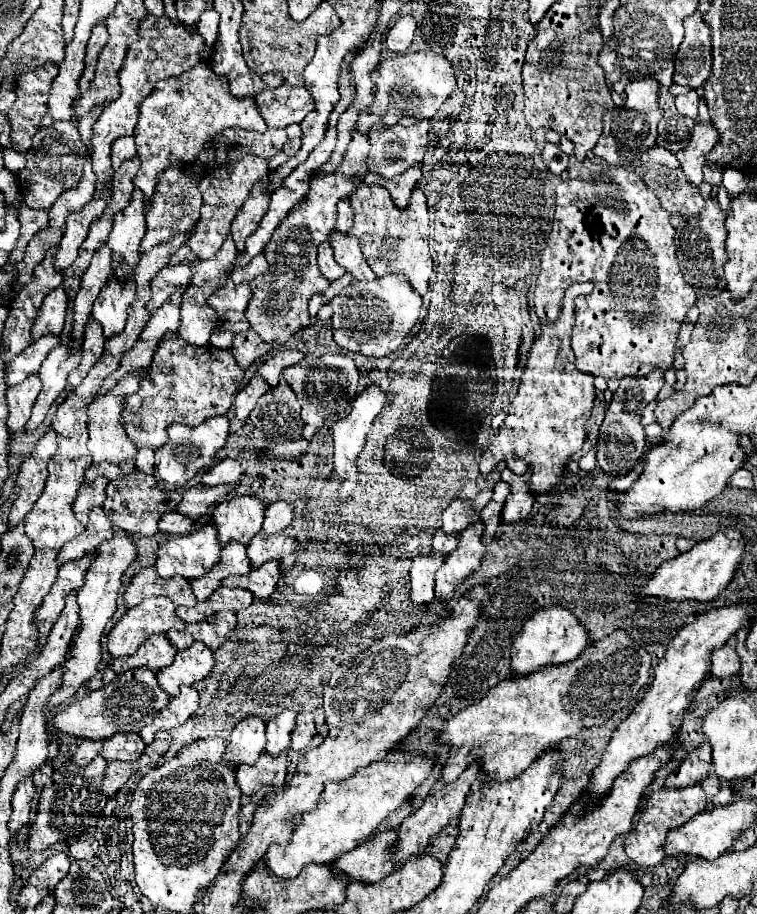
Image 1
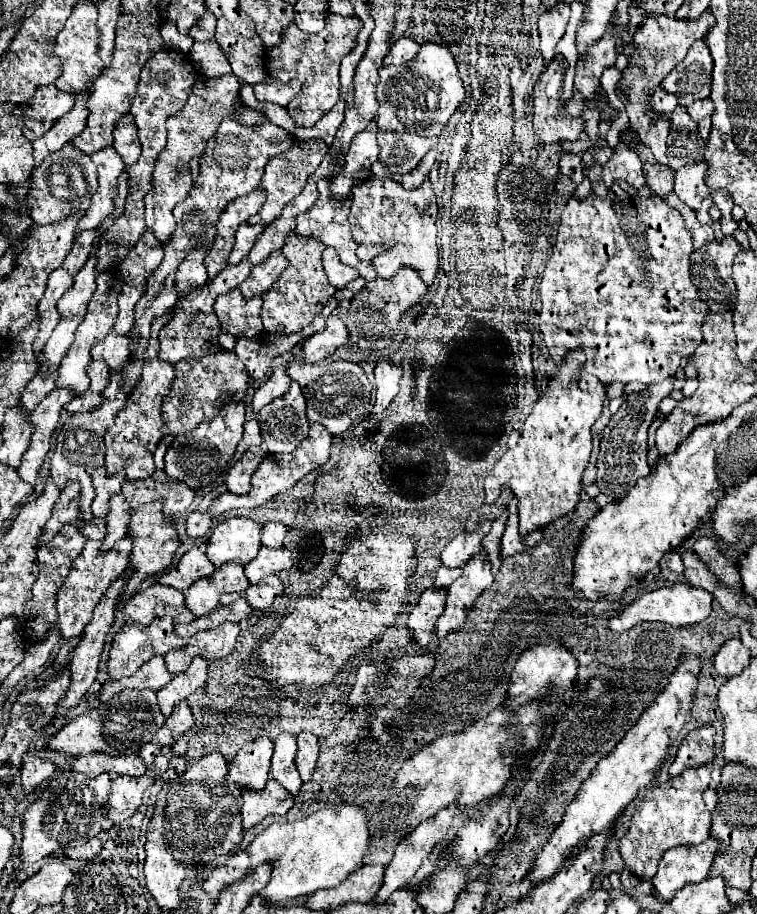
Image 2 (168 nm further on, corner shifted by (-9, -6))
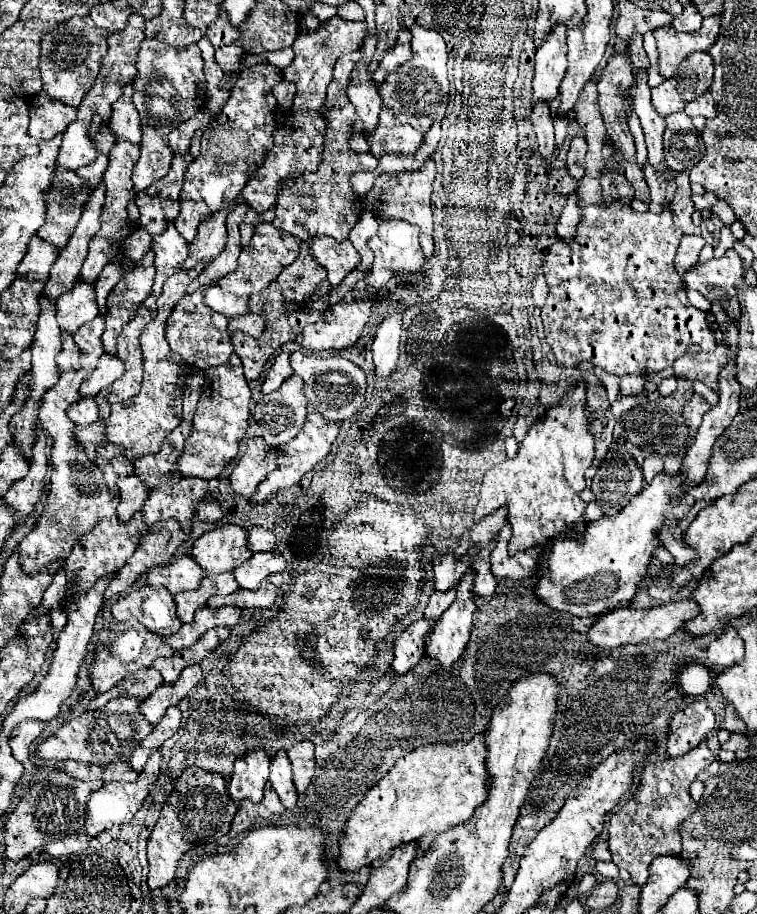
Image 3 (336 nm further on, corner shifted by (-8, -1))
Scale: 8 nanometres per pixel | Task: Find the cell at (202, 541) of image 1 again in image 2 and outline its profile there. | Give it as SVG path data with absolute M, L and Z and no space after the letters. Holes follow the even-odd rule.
M193 546L187 554L183 554L183 558L179 560L179 564L175 566L173 572L159 576L159 584L173 586L173 588L185 592L193 582L213 574L213 570L215 570L215 566L209 562L205 552L197 546Z

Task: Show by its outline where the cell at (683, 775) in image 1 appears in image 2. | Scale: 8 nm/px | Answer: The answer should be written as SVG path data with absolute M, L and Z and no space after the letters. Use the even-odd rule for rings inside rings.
M701 726L691 730L685 740L681 742L677 756L673 764L669 766L671 776L679 776L681 770L685 768L695 768L703 764L711 764L713 760L713 738L715 738L715 728L713 726Z

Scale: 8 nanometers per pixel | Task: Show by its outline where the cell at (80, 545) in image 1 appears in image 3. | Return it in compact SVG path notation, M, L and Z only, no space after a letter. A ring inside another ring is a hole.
M136 475L120 479L118 489L120 489L118 519L120 523L126 523L136 511L142 511L144 499L148 497L148 489L140 483L140 479L136 479Z

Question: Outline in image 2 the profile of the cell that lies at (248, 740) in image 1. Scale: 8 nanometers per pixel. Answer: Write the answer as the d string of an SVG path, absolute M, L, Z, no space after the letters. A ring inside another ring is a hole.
M257 738L245 744L229 764L227 780L241 788L263 790L269 780L269 764L273 754L273 742L269 738Z

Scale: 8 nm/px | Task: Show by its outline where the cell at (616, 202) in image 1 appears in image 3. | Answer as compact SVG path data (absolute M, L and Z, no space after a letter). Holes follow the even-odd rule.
M602 201L600 205L588 205L582 209L582 219L572 243L556 237L554 245L546 251L542 265L550 289L542 307L542 321L558 365L578 367L582 361L592 361L594 367L618 377L628 373L644 375L672 367L672 363L684 355L690 345L698 345L702 351L716 349L716 337L710 331L706 311L690 305L686 285L674 267L682 235L684 233L674 227L673 212L669 208L658 215L650 211L638 212L622 201Z

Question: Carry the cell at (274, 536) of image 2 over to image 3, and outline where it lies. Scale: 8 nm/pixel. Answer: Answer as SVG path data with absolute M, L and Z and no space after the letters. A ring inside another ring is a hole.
M254 527L248 531L248 547L256 553L256 551L272 551L276 545L276 537L272 531L264 529L264 527Z

